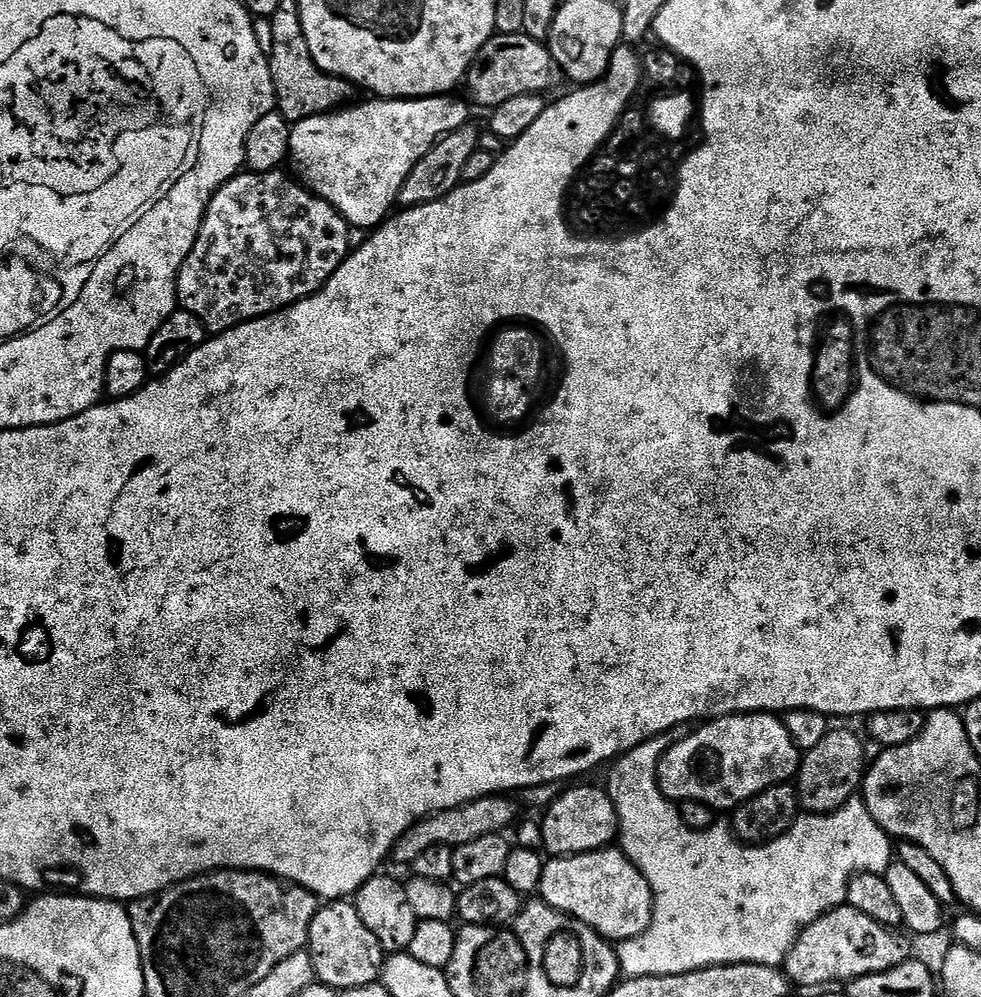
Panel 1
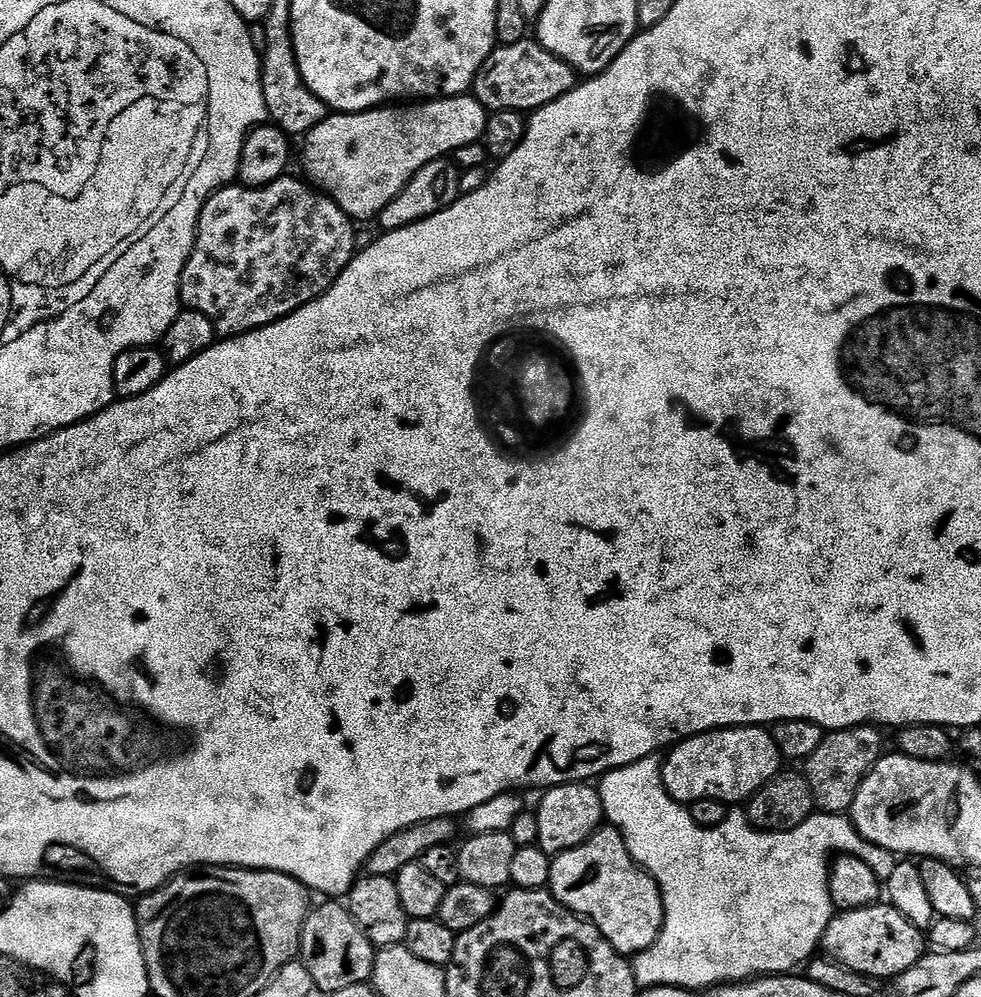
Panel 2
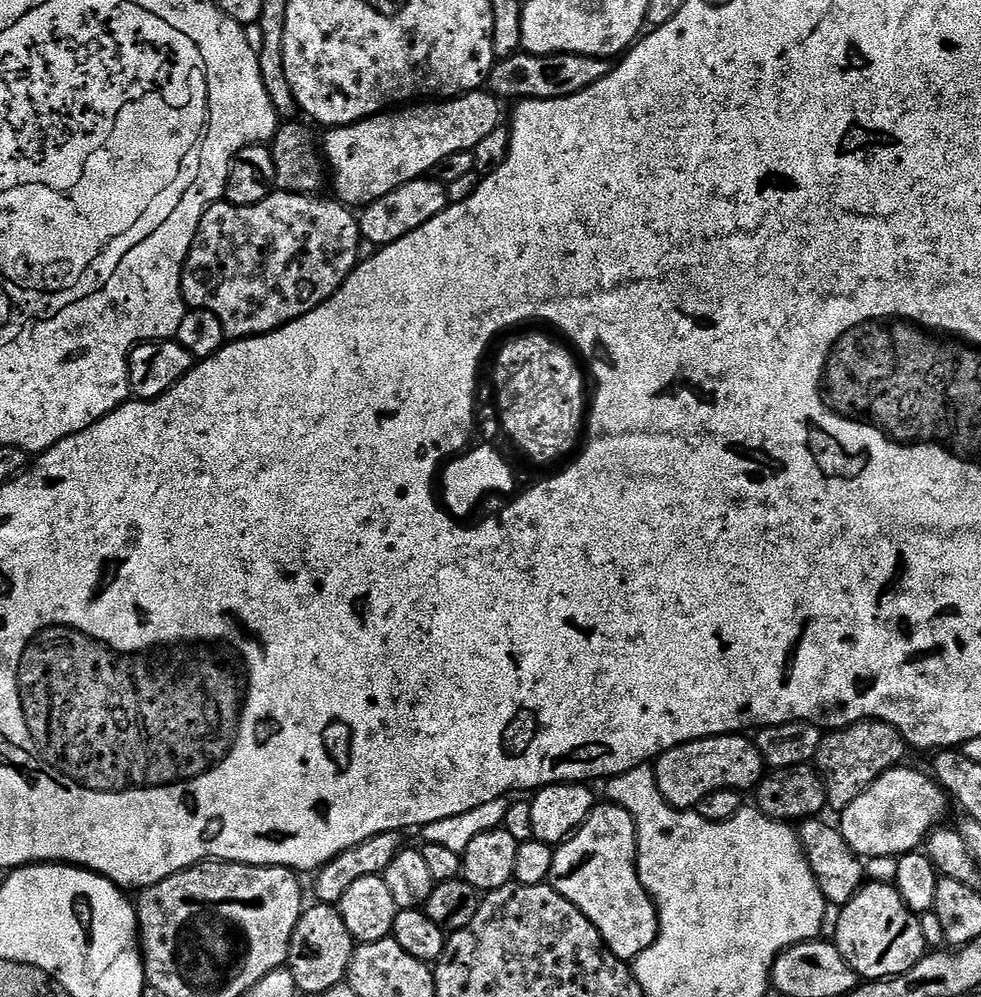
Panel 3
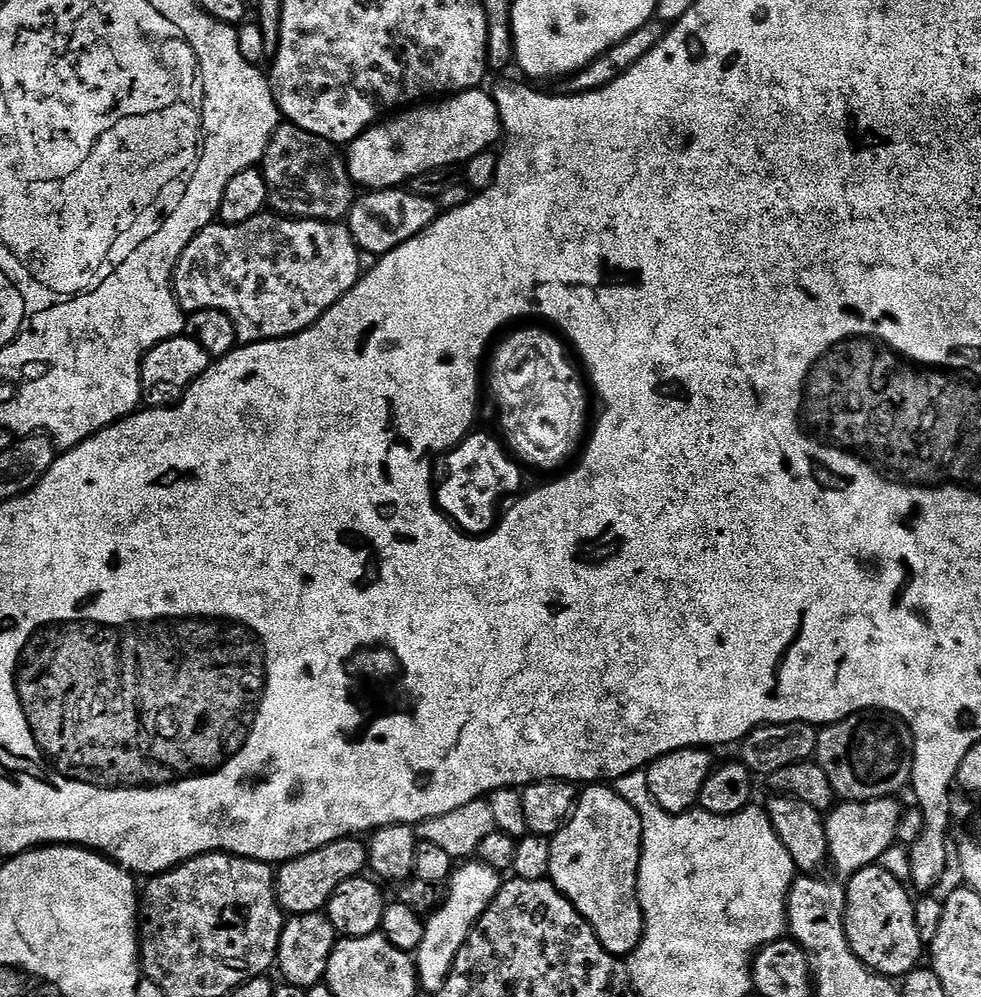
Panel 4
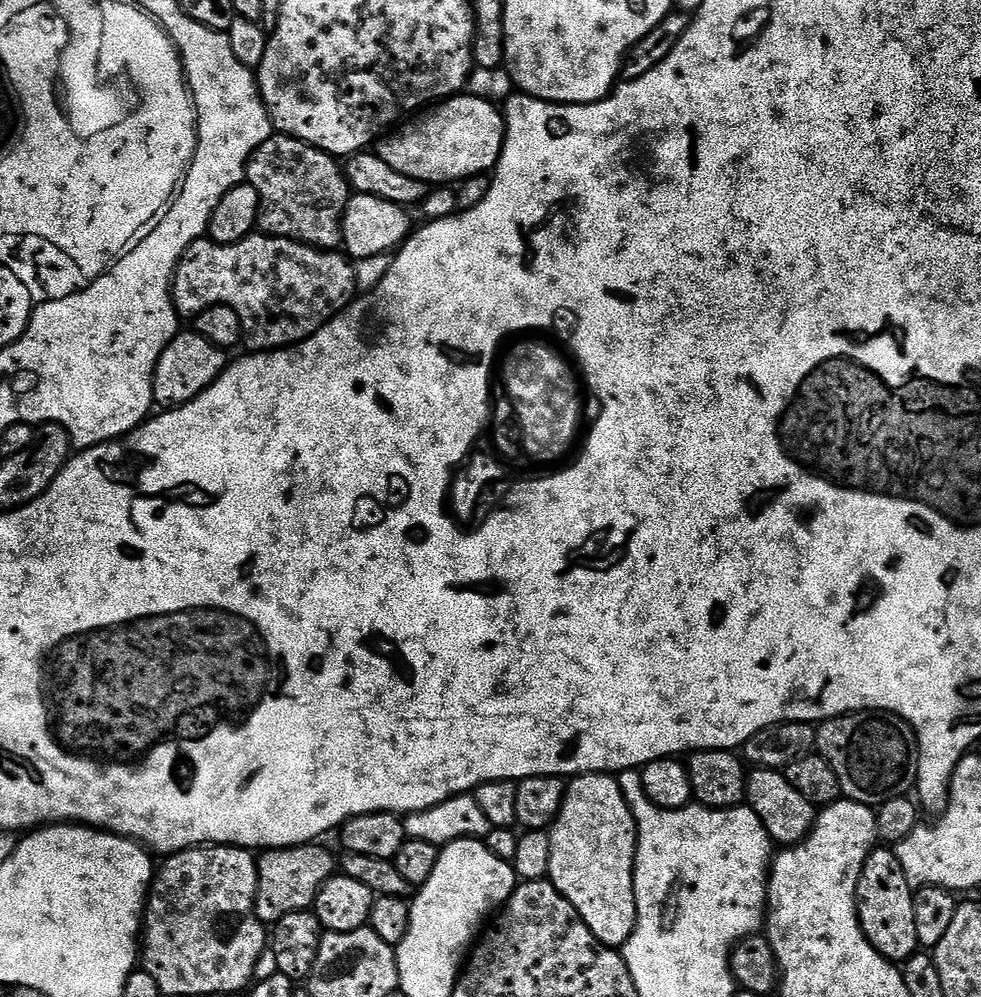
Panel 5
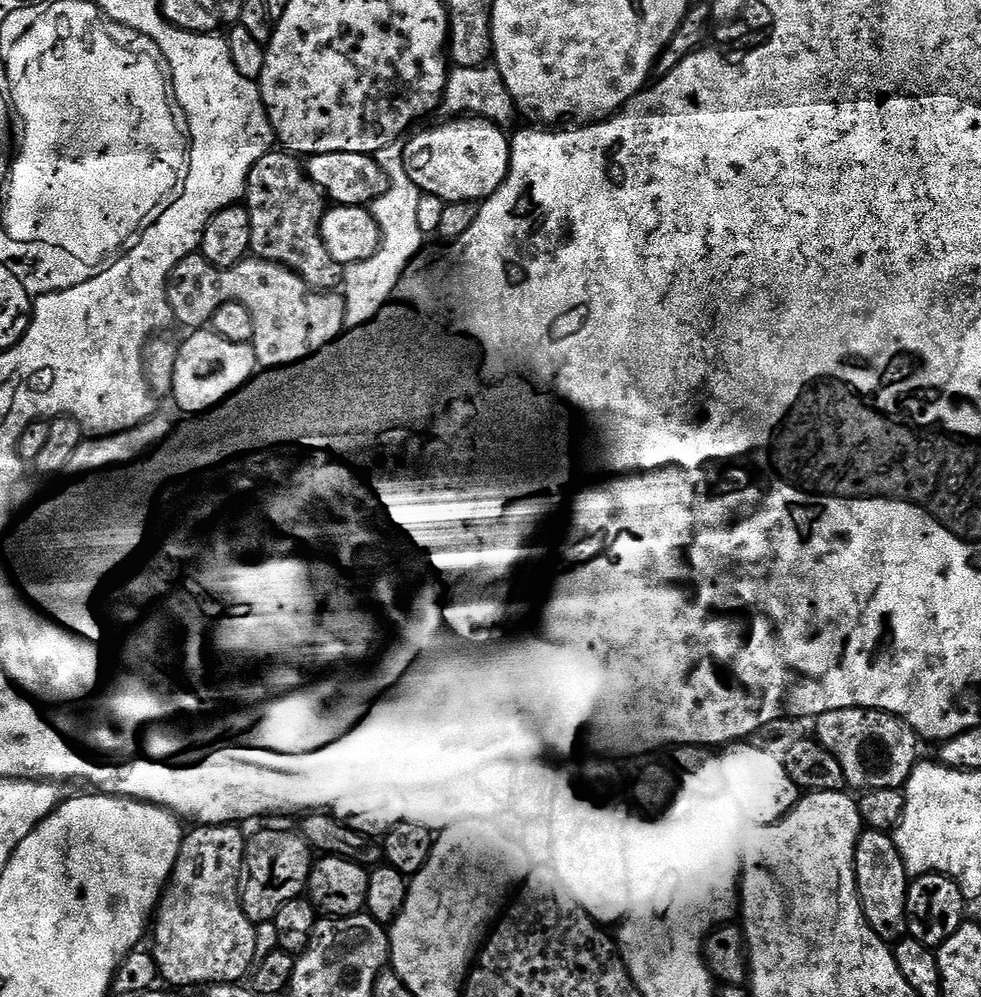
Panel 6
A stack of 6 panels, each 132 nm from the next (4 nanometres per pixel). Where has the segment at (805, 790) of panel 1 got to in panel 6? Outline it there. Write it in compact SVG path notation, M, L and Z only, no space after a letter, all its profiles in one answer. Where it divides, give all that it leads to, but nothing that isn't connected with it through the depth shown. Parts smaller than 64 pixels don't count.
M847 708L822 714L816 717L815 739L823 748L830 750L834 758L838 758L838 766L842 766L842 774L846 774L847 787L857 788L857 793L860 794L870 790L903 789L904 783L908 781L918 763L916 731L901 716L895 716L877 708Z

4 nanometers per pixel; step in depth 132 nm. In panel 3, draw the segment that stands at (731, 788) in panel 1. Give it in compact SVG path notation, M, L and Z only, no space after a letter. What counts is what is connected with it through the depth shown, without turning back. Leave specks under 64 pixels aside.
M744 734L692 740L689 744L663 752L655 761L654 767L658 790L672 807L681 810L695 809L698 801L706 794L714 794L714 790L755 789L766 775L766 765L756 748L755 739Z

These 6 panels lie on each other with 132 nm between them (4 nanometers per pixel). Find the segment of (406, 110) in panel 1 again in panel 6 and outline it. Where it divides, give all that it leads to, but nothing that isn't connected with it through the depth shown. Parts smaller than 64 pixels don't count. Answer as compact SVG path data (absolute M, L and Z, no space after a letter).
M448 118L445 121L445 124L436 124L433 128L422 129L421 132L413 131L407 137L404 144L406 174L410 182L414 182L414 186L420 188L421 193L434 194L442 198L445 204L453 204L462 200L483 202L495 194L498 186L502 186L502 182L508 176L508 167L512 161L509 133L504 133L507 131L501 125L483 118Z

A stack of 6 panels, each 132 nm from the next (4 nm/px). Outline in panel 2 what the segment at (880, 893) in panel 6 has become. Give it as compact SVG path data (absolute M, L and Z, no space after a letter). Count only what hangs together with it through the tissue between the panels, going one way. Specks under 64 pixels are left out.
M881 902L871 904L858 910L840 912L833 915L830 926L824 935L822 945L823 951L837 964L843 964L849 972L860 972L863 976L875 976L877 978L895 978L910 970L914 962L918 962L926 955L926 936L921 929L915 928L898 909L892 907L891 903Z

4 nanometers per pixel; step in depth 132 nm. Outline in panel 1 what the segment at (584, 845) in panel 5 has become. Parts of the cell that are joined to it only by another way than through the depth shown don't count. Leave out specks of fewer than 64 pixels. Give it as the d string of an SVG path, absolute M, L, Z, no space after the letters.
M609 846L580 856L549 859L542 870L539 899L558 912L565 912L593 928L609 942L641 936L652 921L652 891L646 878L620 851Z

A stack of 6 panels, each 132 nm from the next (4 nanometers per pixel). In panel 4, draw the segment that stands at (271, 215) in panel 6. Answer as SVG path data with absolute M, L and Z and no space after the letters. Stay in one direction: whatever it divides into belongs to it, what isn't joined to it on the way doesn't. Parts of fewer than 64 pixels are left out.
M282 122L276 127L276 132L266 146L262 171L266 178L268 208L277 216L292 216L296 220L340 222L347 217L348 211L358 199L357 185L352 183L348 161L342 155L341 149L326 138L318 138L318 134L310 134L310 130L302 130L302 126Z

